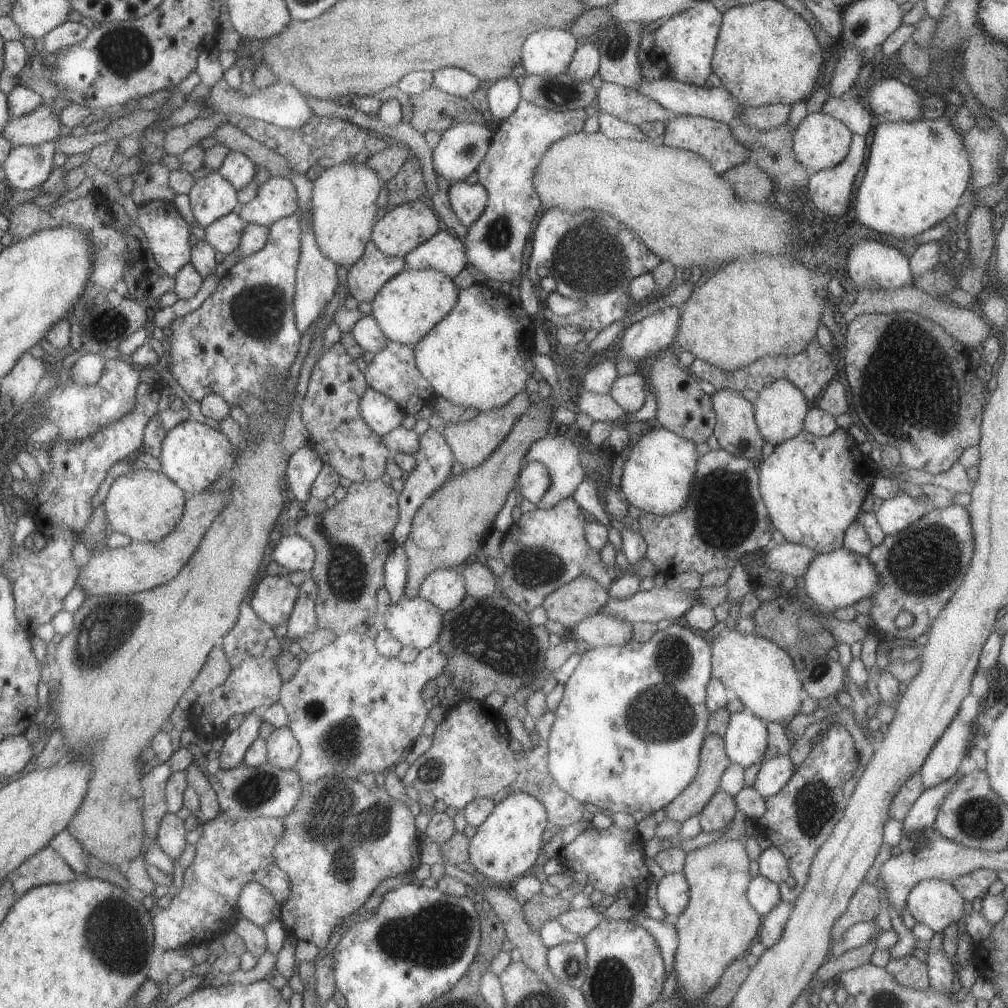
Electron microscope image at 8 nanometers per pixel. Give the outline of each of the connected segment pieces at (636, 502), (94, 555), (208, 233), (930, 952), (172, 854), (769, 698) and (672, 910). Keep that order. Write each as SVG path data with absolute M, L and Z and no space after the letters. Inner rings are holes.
M654 425L643 432L625 456L619 488L626 502L645 514L666 516L677 513L687 505L691 493L695 468L700 455L691 440L684 440L673 432Z
M199 492L184 499L183 516L176 524L167 538L153 542L153 544L141 541L131 541L124 547L108 547L104 543L97 542L91 549L90 557L85 569L79 569L76 584L84 593L101 594L131 594L139 590L149 590L159 584L165 584L171 580L189 560L189 556L195 552L203 532L209 528L213 518L221 512L223 504L227 502L229 492ZM163 542L163 544L161 544Z
M235 211L220 217L204 227L205 241L214 252L225 256L233 252L239 245L239 236L243 232L243 221Z
M935 931L928 942L921 945L925 948L927 958L925 964L928 970L930 987L939 994L951 994L951 982L953 982L954 968L941 950L944 934Z
M165 813L156 832L156 843L170 859L178 858L183 852L184 836L183 821L175 813Z
M726 627L710 644L711 677L719 680L723 687L733 691L737 700L763 722L780 723L790 720L799 713L803 692L799 682L798 672L793 660L785 650L776 646L773 642L766 640L757 634L740 634L735 629Z
M666 873L658 880L656 899L666 916L678 917L689 902L688 884L683 873Z

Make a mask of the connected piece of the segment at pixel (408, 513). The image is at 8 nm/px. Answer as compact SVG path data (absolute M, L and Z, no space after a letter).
M428 428L422 436L419 437L419 450L414 454L416 460L415 468L405 478L403 488L398 493L398 519L392 530L392 537L395 545L402 546L406 541L407 535L411 530L411 519L414 518L416 510L422 505L422 502L432 495L451 475L451 466L453 466L453 455L444 436L439 435L435 430Z

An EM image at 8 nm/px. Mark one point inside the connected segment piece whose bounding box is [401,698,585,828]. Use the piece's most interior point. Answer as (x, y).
(469, 757)

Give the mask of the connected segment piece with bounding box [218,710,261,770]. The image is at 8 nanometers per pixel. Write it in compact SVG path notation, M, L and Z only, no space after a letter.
M258 710L251 711L250 713L245 714L243 722L241 722L241 724L235 728L235 730L229 730L229 735L225 738L223 745L219 751L219 768L223 770L229 770L242 763L244 752L257 738L257 728L260 723L261 720L258 718Z

